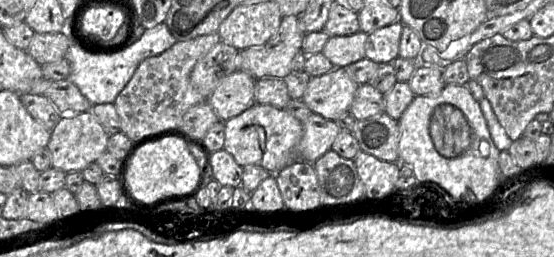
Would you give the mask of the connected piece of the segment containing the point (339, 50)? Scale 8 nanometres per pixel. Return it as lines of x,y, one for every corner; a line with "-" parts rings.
359,31
347,36
332,36
324,45
321,53
334,67
347,67
365,57
368,35

